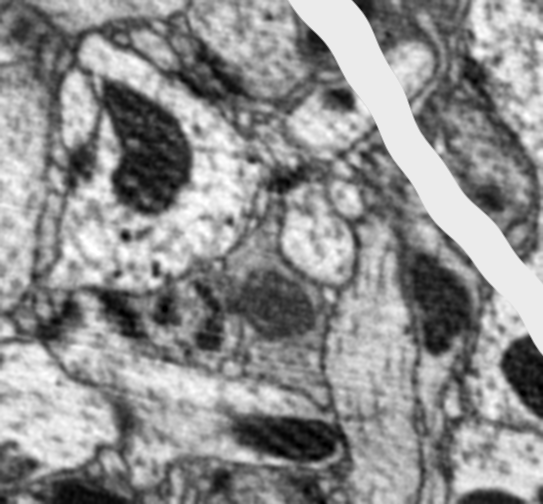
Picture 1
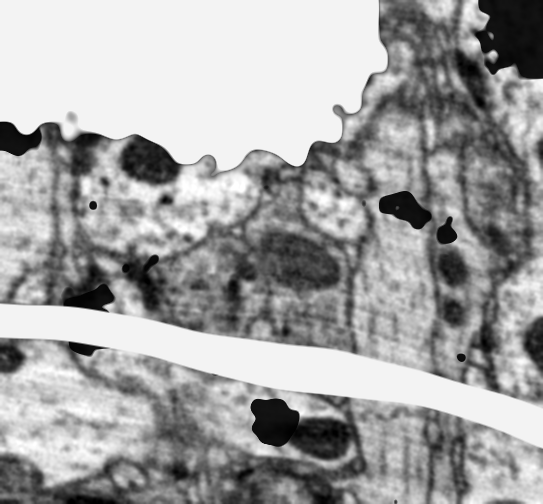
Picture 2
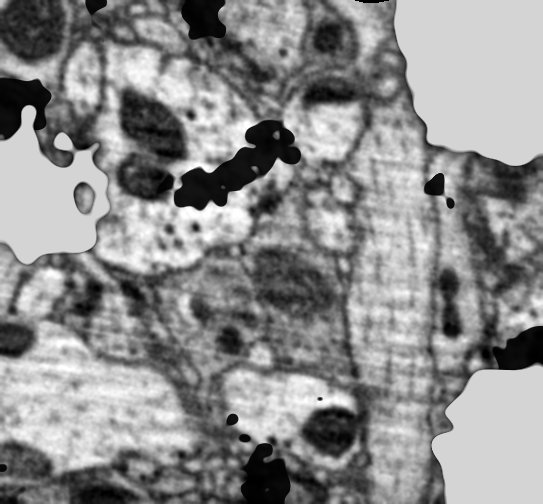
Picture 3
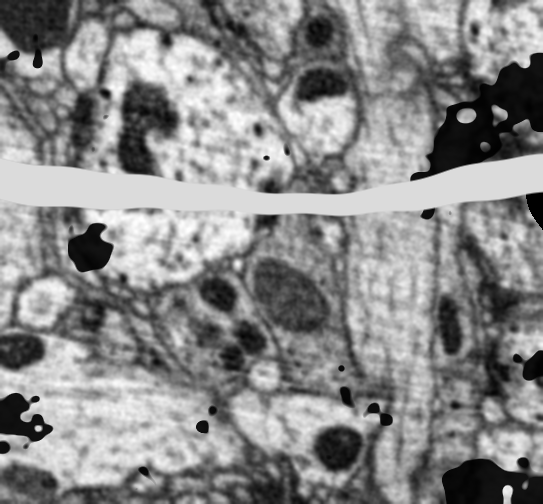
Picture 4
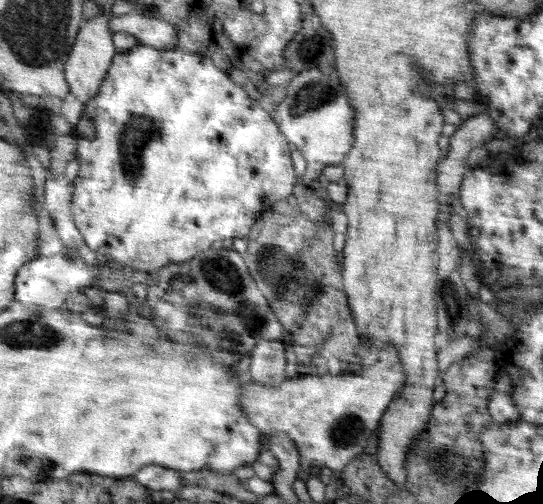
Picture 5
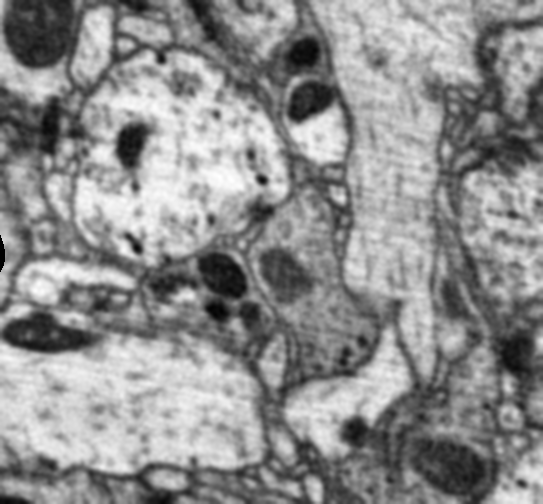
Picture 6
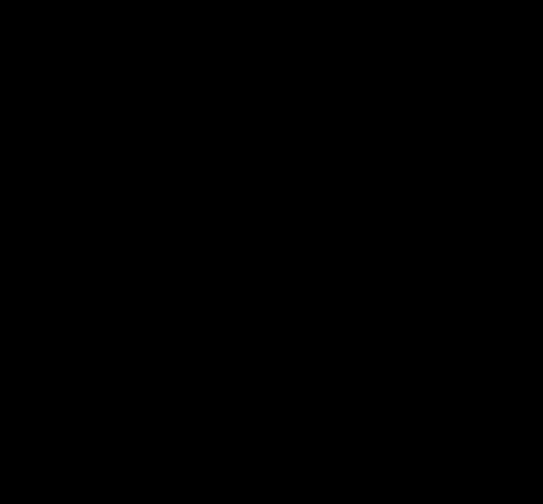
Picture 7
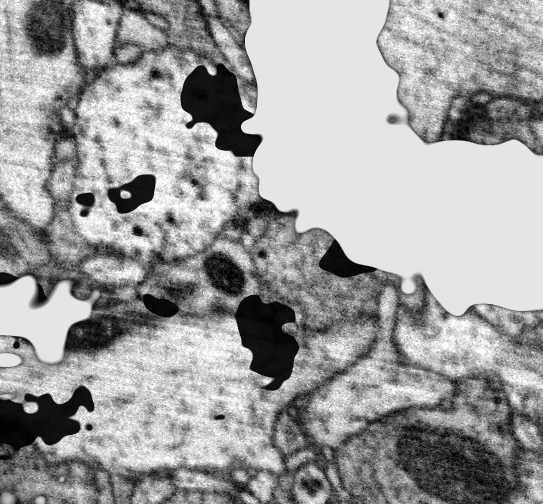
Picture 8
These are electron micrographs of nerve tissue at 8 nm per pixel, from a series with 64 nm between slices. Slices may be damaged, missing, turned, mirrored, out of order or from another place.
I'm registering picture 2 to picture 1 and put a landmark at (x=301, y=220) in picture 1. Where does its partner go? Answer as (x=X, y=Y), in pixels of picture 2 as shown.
(x=314, y=197)

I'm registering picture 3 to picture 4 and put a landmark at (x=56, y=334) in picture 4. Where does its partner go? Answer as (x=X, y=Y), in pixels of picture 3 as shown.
(x=56, y=320)

